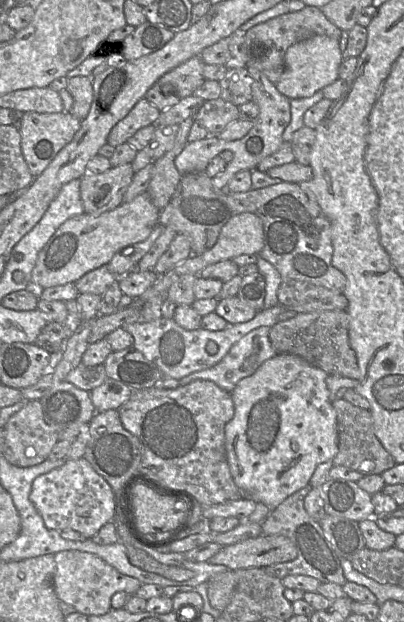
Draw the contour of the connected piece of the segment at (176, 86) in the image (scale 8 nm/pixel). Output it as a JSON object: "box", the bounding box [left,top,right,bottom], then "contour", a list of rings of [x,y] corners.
{"box":[158,57,205,99],"contour":[[[192,57],[173,70],[164,74],[159,80],[158,85],[161,92],[167,95],[174,94],[180,99],[193,95],[205,78],[203,67],[205,63],[198,57]]]}

